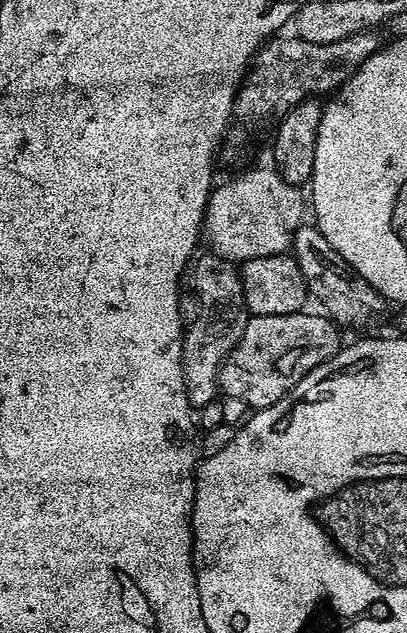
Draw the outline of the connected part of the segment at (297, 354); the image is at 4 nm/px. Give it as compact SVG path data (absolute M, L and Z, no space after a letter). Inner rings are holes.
M308 313L251 315L244 325L240 342L220 368L218 386L223 397L225 394L228 398L237 398L251 408L269 406L286 397L306 372L333 358L342 345L341 331L323 313Z

